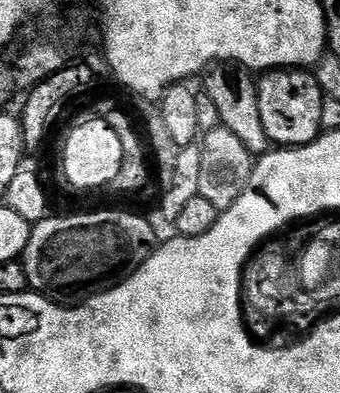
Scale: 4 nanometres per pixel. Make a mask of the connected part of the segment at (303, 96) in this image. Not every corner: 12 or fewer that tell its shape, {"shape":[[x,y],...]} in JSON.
{"shape":[[270,70],[257,81],[271,145],[323,135],[317,75]]}

